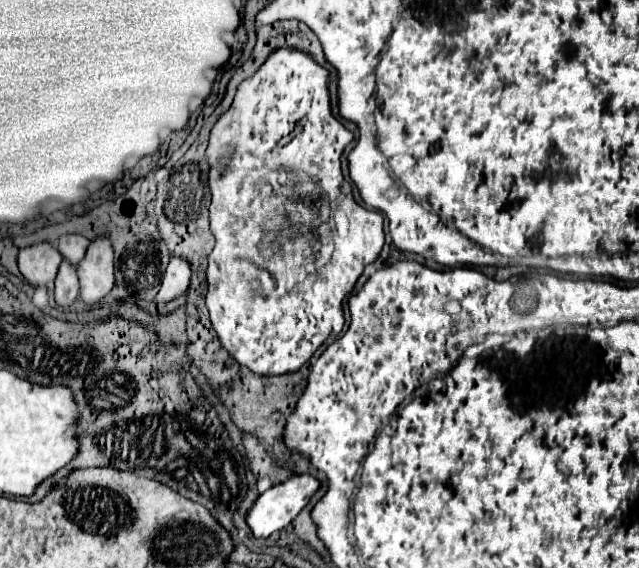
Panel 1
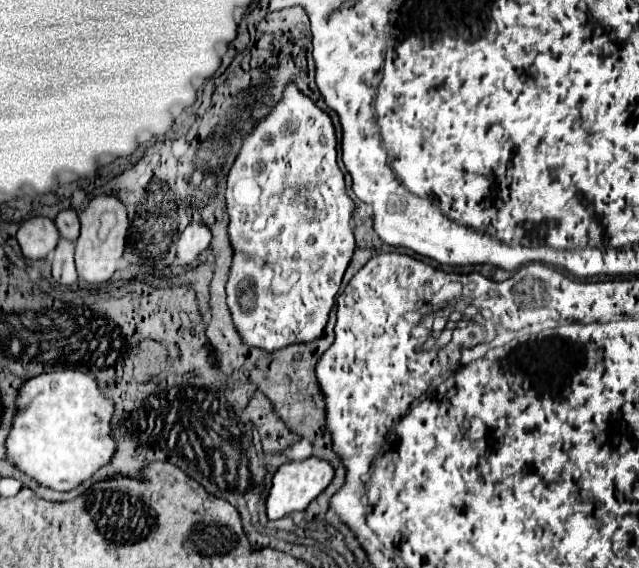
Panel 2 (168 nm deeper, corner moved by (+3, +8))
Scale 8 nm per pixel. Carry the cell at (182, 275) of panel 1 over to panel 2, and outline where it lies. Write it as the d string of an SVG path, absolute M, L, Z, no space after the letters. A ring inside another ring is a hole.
M191 222L179 242L177 242L177 260L183 266L189 266L211 242L211 230L203 222Z

